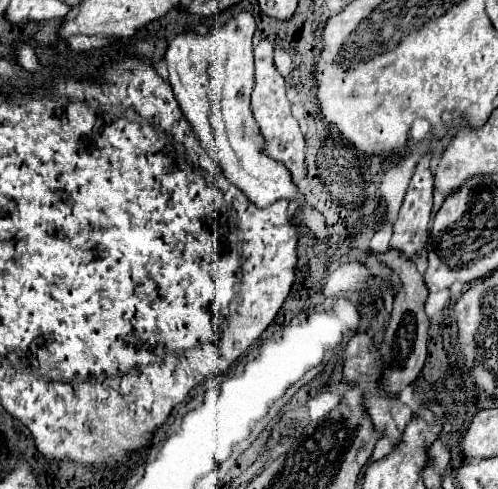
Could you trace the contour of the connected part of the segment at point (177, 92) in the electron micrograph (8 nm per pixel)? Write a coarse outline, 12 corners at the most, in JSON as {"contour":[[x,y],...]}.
{"contour":[[238,13],[164,53],[200,145],[258,209],[296,201],[314,253],[320,211],[262,153],[250,109],[256,19]]}

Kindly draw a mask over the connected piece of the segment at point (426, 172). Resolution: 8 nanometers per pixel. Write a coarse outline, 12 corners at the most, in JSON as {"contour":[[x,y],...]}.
{"contour":[[430,157],[418,163],[390,247],[414,261],[432,211]]}

